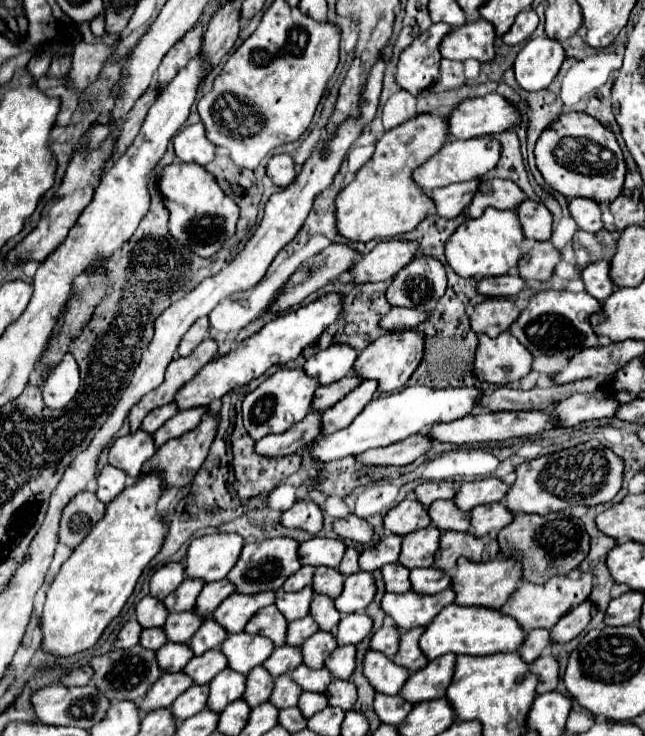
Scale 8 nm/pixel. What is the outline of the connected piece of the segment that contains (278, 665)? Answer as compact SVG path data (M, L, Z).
M282 645L276 647L274 653L264 661L264 667L270 671L270 675L276 679L282 673L290 673L292 669L296 669L298 665L302 665L304 657L300 653L300 647L292 647L292 645Z

